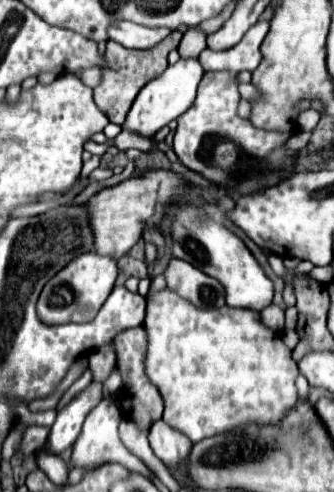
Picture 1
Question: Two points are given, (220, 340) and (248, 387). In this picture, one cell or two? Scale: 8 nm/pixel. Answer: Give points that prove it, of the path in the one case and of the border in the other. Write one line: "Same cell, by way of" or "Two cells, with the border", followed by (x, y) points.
Same cell, by way of (240, 368)

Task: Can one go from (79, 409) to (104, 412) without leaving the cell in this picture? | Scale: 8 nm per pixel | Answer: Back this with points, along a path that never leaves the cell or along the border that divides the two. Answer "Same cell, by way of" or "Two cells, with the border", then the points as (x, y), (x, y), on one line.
Two cells, with the border (72, 447), (79, 436), (87, 415), (102, 401), (103, 397)

